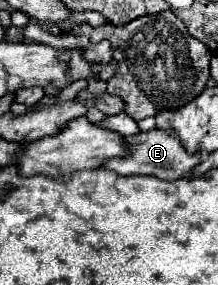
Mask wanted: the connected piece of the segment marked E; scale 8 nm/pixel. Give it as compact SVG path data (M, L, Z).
M151 129L145 133L137 133L133 137L127 137L127 145L129 145L131 157L111 159L103 167L109 167L121 175L153 175L157 179L175 181L175 179L187 177L187 173L191 173L191 169L201 161L201 153L189 155L181 145L179 135L171 129Z

